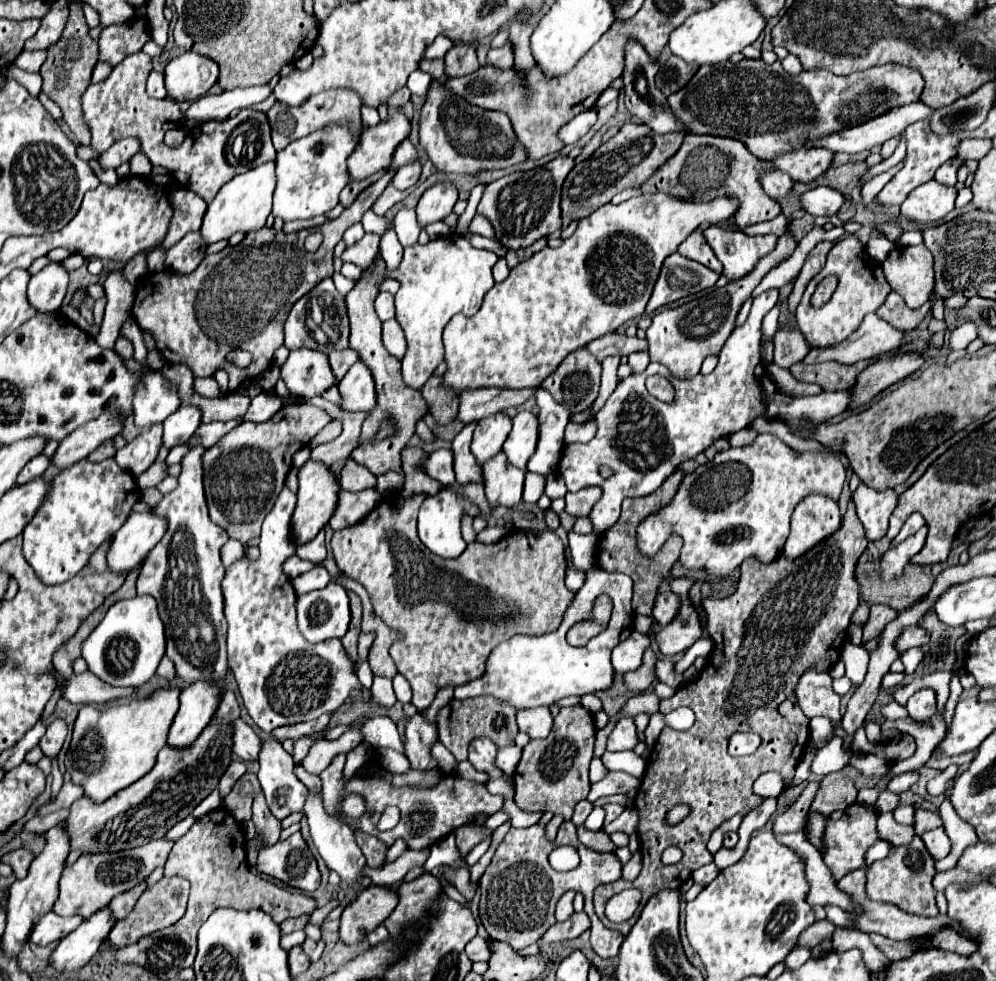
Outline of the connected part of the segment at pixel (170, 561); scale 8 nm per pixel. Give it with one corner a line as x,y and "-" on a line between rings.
193,447
183,457
177,489
167,493
153,509
153,513
167,519
167,531
141,567
137,595
153,595
157,599
167,635
167,657
175,663
177,675
185,683
211,681
223,689
229,665
225,651
227,625
221,591
225,567
221,563
221,547
229,535
209,519
203,491
203,461
197,455
199,451

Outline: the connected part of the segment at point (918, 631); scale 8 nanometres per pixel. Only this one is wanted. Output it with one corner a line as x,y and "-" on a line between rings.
913,625
913,627
909,627
909,629
905,629
903,633
901,633
901,637
897,639
897,649
899,649
899,653
903,653
905,649
909,649
909,647
921,647
921,645
927,645
929,643
929,631
925,631
923,627
919,627
919,625

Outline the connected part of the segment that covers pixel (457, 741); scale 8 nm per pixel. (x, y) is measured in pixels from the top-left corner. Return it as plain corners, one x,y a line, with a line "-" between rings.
475,697
475,699
465,699
465,701
453,699
447,707
441,709
441,715
445,715
445,721
439,727
439,739
453,753
457,761
465,761
467,747
477,737
489,737
497,747
509,747
513,745
513,739
519,731
515,713
517,709
499,701
493,701
493,697

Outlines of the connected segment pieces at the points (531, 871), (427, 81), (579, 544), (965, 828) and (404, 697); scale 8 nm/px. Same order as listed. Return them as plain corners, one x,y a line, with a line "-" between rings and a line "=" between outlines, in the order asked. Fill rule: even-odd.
565,821
559,827
557,839
547,841
545,837
545,827
541,825
531,825
525,829
511,827
497,847
493,861
485,869
481,881
479,881
479,891
481,891
481,905
479,905
479,917
483,927
487,929
491,939
505,941
513,945
513,949
525,949
527,945
539,941
541,933
549,929
555,921
555,903
563,893
569,889
583,893
585,897
585,913
591,919
591,947
599,957
615,957
619,953
619,947
623,943
623,935
617,931
607,929
595,915
593,909
593,891
599,885
613,883
621,879
621,861
617,859
615,853
599,853
589,847
585,847
577,839
577,829
571,821
-
561,845
571,845
579,851
581,863
577,869
559,873
549,865
549,853
555,847
=
417,69
417,71
413,71
413,73
409,75
407,87
409,87
409,91
411,91
413,95
421,95
421,97
425,97
427,91
429,91
429,87
431,87
431,83
433,83
433,77
431,77
429,73
=
575,531
569,533
571,559
573,559
573,567
577,571
587,571
595,565
597,543
599,543
599,537
595,533
591,533
591,535
579,535
=
945,797
945,801
939,807
941,819
943,819
943,827
946,834
951,839
951,851
945,859
941,859
941,871
955,867
955,863
959,861
959,857
963,855
963,851
975,843
979,843
979,837
975,833
975,829
969,823
963,823
960,817
957,817
953,805
949,803
949,797
=
403,675
393,677
393,689
395,689
395,695
397,695
397,699
401,703
409,703
411,701
411,685

